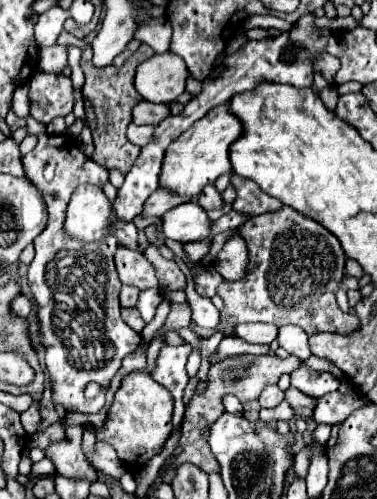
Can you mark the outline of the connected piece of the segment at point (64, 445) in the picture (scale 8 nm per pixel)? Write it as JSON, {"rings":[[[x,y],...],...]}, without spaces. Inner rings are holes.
{"rings":[[[72,425],[66,429],[66,437],[62,441],[50,443],[44,449],[44,455],[54,463],[58,475],[64,477],[88,477],[96,481],[96,471],[88,465],[82,451],[82,427]]]}

